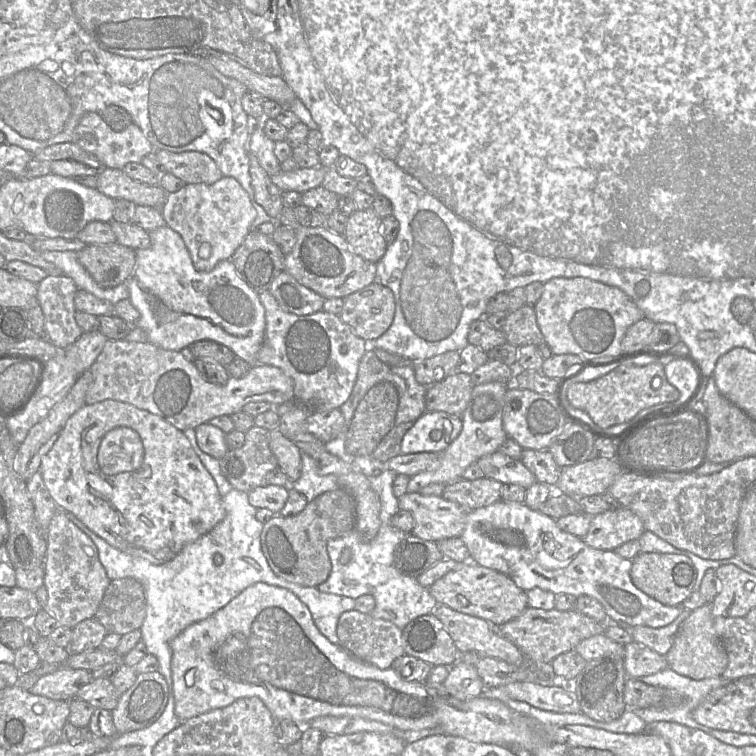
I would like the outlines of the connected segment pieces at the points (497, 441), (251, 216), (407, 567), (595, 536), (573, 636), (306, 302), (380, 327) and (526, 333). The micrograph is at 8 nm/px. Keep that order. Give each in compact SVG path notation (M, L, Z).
M488 382L473 387L469 403L461 416L462 430L442 452L440 466L435 470L419 472L410 477L407 492L419 492L421 488L432 483L450 484L463 479L463 473L468 466L499 449L507 438L502 425L502 411L508 386L500 382Z
M225 176L213 184L186 184L177 192L168 193L160 211L165 224L182 237L194 268L200 272L210 272L219 261L231 259L250 232L250 225L256 217L247 192L236 179Z
M409 534L396 547L393 566L401 575L417 578L443 558L436 542Z
M619 506L592 516L583 539L592 548L614 551L624 543L639 539L644 531L641 519L634 512Z
M527 607L526 610L511 621L500 626L503 635L515 644L527 657L550 665L560 654L574 650L584 639L604 633L607 623L597 622L579 611L560 611L556 608L543 610Z
M284 270L275 277L269 292L284 311L296 315L310 315L321 311L325 301L322 296L301 285Z
M375 281L343 299L343 309L338 316L367 343L380 337L391 326L396 304L390 288Z
M525 304L515 311L509 311L502 327L506 342L520 347L523 345L539 345L544 341L538 327L534 307Z

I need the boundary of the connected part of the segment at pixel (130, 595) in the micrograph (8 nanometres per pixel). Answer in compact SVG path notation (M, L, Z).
M134 578L112 580L94 616L108 631L125 635L140 629L146 616L143 585Z

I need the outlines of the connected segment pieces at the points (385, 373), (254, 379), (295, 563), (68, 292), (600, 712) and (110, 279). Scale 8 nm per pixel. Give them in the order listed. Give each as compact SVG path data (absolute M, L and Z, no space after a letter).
M373 348L366 350L360 359L357 378L352 392L349 398L339 407L345 419L346 430L353 418L356 407L364 395L379 382L392 382L390 377L392 378L392 375L398 374L395 368L397 367L390 366L379 360Z
M107 340L90 368L93 382L85 404L116 400L158 415L182 432L195 429L212 418L232 415L249 402L264 401L276 406L294 400L292 380L278 367L255 365L241 378L229 377L223 385L207 382L179 351L165 350L149 342Z
M339 487L318 495L295 516L275 514L263 524L261 549L278 577L302 586L317 587L328 579L332 570L327 542L353 530L355 521L355 499L348 490Z
M47 275L37 285L37 301L44 316L44 334L59 350L82 335L75 320L74 296L78 288L64 275Z
M603 656L588 661L583 670L571 683L581 708L581 714L598 722L612 722L628 709L624 702L624 685L628 676L624 657Z
M118 243L86 245L77 252L80 264L102 288L113 288L133 273L135 250Z

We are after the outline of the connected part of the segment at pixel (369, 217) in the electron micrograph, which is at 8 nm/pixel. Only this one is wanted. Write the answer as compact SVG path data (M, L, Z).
M372 208L355 210L347 218L343 234L354 253L377 263L385 254L388 243L383 236L383 224Z

